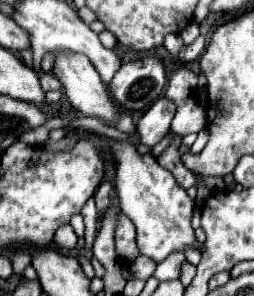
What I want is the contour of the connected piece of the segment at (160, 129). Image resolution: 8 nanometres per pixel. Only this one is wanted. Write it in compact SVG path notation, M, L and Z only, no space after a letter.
M165 96L159 98L143 114L143 118L137 124L137 134L139 134L141 144L149 144L149 148L159 144L165 138L165 134L169 134L173 116L175 116L175 102Z

